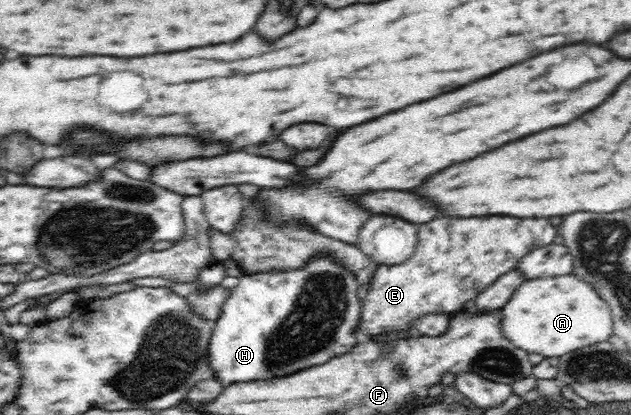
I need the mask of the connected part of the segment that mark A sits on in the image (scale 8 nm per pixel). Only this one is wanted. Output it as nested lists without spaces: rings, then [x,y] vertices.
[[[572,274],[522,281],[500,311],[502,335],[514,347],[525,350],[529,355],[539,354],[543,358],[558,358],[574,350],[608,341],[613,334],[611,308],[599,297],[593,286]]]

